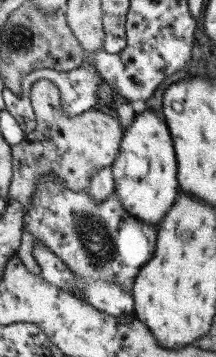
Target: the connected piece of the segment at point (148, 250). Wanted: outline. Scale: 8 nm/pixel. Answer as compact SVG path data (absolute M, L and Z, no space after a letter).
M43 175L36 182L22 222L27 232L55 254L74 276L87 281L113 281L123 291L131 292L135 276L155 248L156 228L124 211L115 190L106 199L95 202L87 191L73 192L53 175Z

